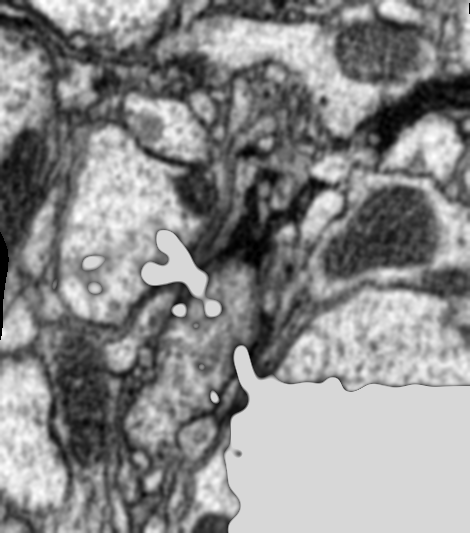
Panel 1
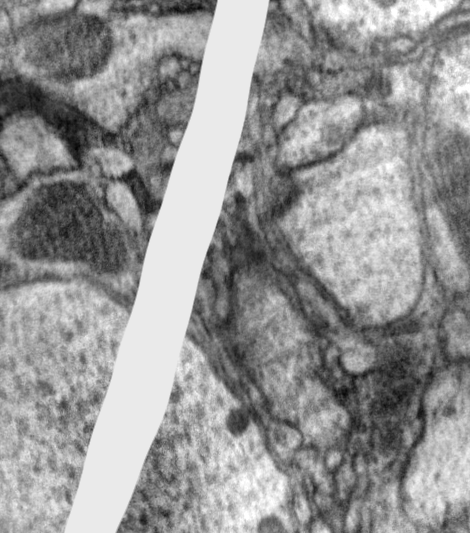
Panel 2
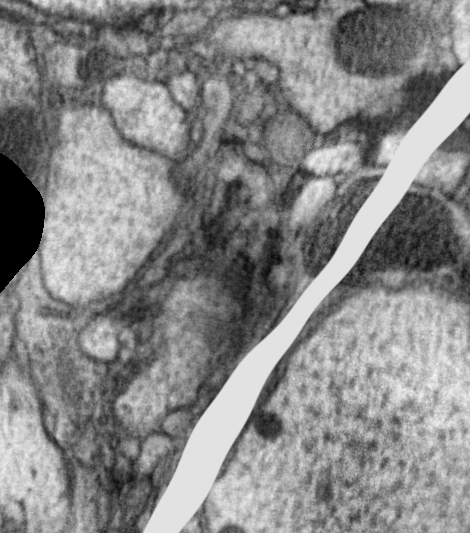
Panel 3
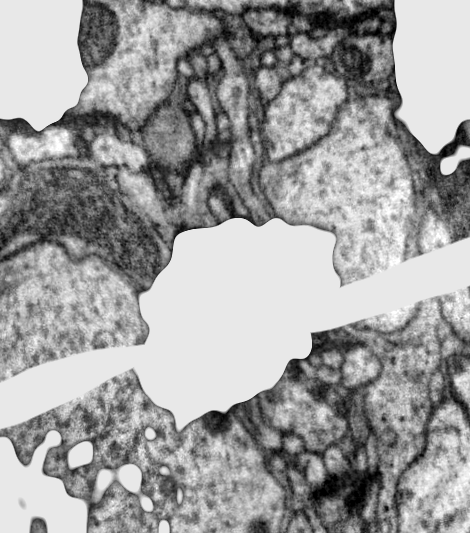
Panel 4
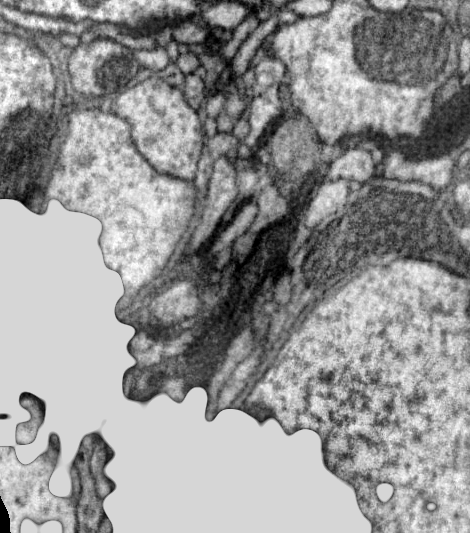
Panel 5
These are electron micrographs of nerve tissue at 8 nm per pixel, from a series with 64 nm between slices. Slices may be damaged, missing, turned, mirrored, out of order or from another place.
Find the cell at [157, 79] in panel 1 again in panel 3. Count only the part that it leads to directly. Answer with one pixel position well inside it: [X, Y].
[157, 58]

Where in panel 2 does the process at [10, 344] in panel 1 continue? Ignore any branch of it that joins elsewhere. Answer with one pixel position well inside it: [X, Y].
[461, 341]

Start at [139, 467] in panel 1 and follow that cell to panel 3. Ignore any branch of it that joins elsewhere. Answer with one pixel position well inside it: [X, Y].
[130, 447]

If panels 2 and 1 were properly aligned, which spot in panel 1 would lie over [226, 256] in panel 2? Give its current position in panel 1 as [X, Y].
[265, 250]

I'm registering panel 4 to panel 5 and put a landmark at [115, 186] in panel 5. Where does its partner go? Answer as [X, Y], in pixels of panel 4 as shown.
[347, 167]

